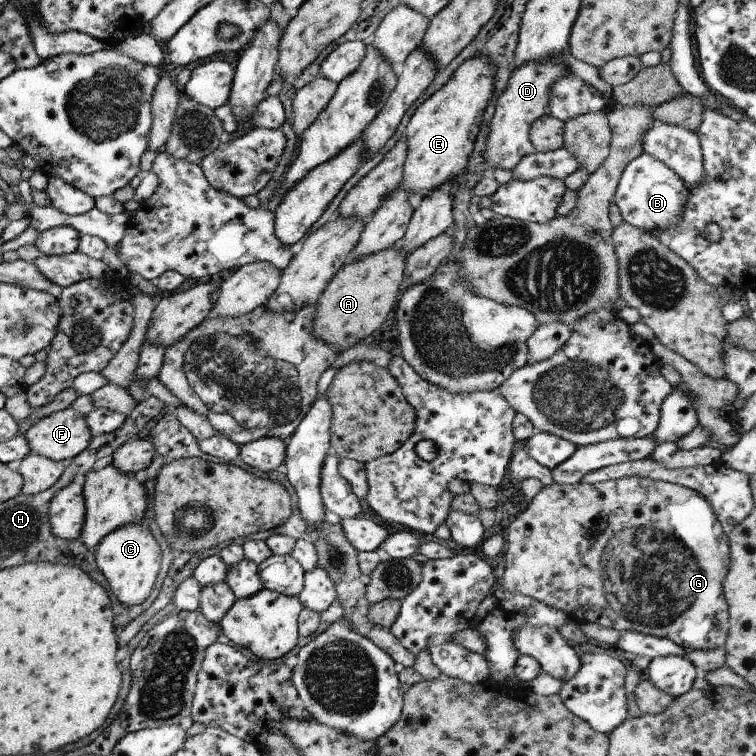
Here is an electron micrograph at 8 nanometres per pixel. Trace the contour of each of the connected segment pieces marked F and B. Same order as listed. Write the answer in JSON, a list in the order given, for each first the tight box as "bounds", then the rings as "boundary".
[{"bounds":[21,407,89,462],"boundary":[[[69,407],[21,428],[30,453],[56,462],[67,462],[89,444],[84,416]]]},{"bounds":[612,151,688,232],"boundary":[[[643,151],[625,166],[612,200],[619,209],[623,222],[653,232],[659,227],[674,227],[687,198],[688,190],[679,176]]]}]

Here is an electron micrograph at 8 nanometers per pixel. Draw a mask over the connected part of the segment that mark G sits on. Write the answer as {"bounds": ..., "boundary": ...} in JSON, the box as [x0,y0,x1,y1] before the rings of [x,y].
{"bounds":[497,477,728,650],"boundary":[[[624,477],[601,483],[578,483],[570,486],[549,484],[529,501],[525,510],[517,517],[504,520],[507,542],[505,550],[505,566],[497,583],[511,593],[533,598],[550,608],[561,610],[577,624],[595,623],[616,631],[634,631],[643,635],[665,638],[673,644],[690,650],[712,650],[722,648],[728,636],[728,609],[722,594],[722,581],[728,570],[728,539],[723,533],[720,523],[712,512],[710,505],[697,492],[677,484],[662,481],[651,481],[640,477]]]}

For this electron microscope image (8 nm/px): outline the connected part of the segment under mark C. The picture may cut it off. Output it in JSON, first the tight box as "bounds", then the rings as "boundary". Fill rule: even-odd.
{"bounds":[93,523,160,606],"boundary":[[[139,523],[131,524],[117,528],[101,538],[95,547],[93,562],[101,572],[109,588],[109,594],[115,596],[114,599],[119,600],[121,606],[133,606],[133,604],[141,604],[149,596],[156,582],[160,568],[160,549],[146,529],[141,529]]]}

